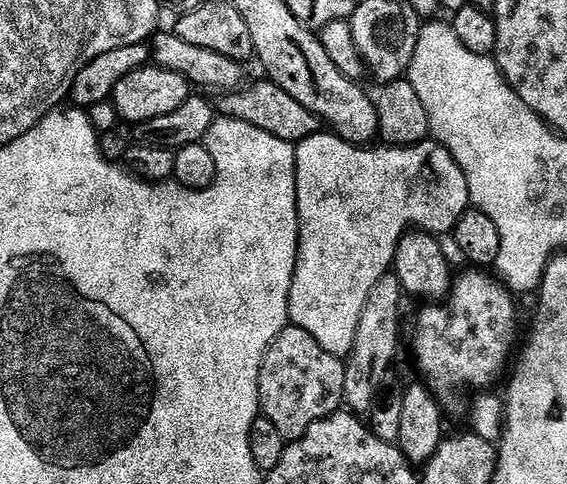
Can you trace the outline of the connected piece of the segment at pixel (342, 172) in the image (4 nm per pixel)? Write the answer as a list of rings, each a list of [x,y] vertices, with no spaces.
[[[321,131],[310,135],[305,141],[299,142],[296,148],[296,210],[300,224],[300,246],[296,252],[296,269],[292,273],[292,286],[288,296],[288,319],[302,331],[306,331],[328,353],[335,357],[347,358],[352,351],[352,344],[356,341],[356,327],[362,307],[378,279],[384,277],[392,269],[392,257],[395,255],[396,245],[400,238],[409,230],[424,230],[433,235],[451,234],[455,225],[465,212],[470,209],[466,175],[454,163],[448,149],[443,149],[434,139],[425,139],[416,145],[390,145],[387,147],[365,147],[351,145],[331,131]]]

